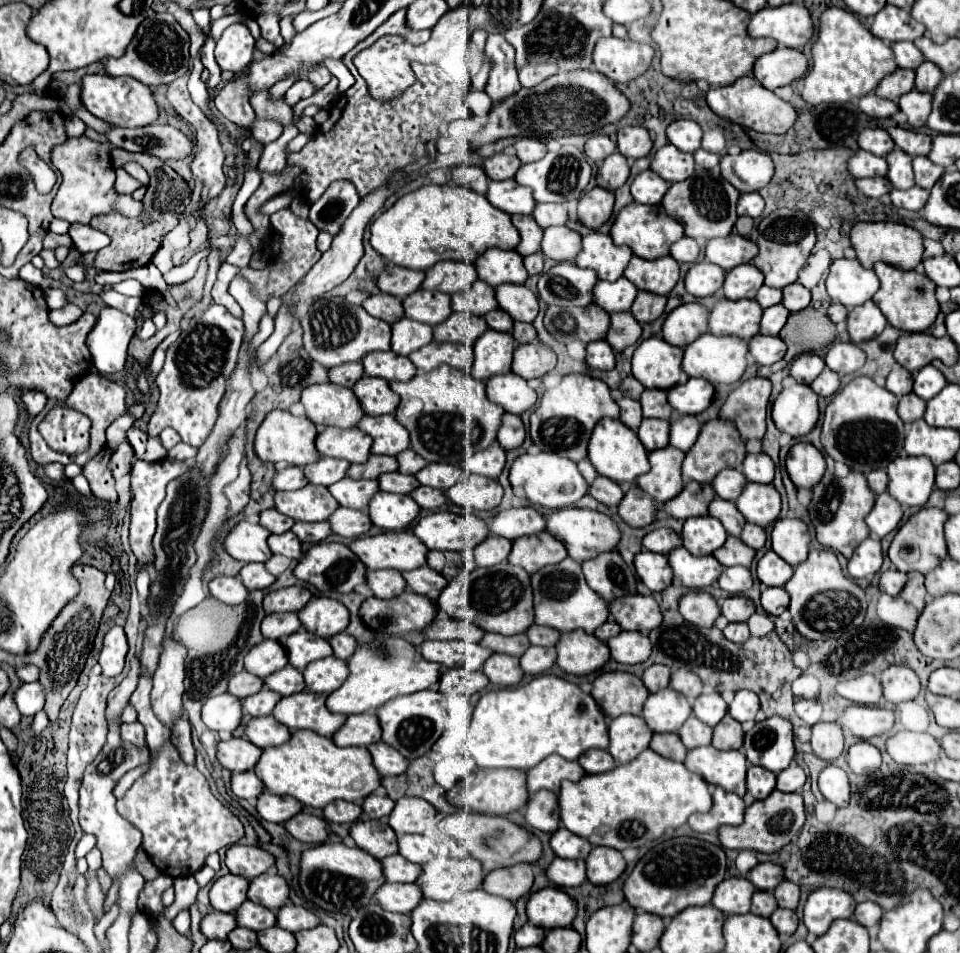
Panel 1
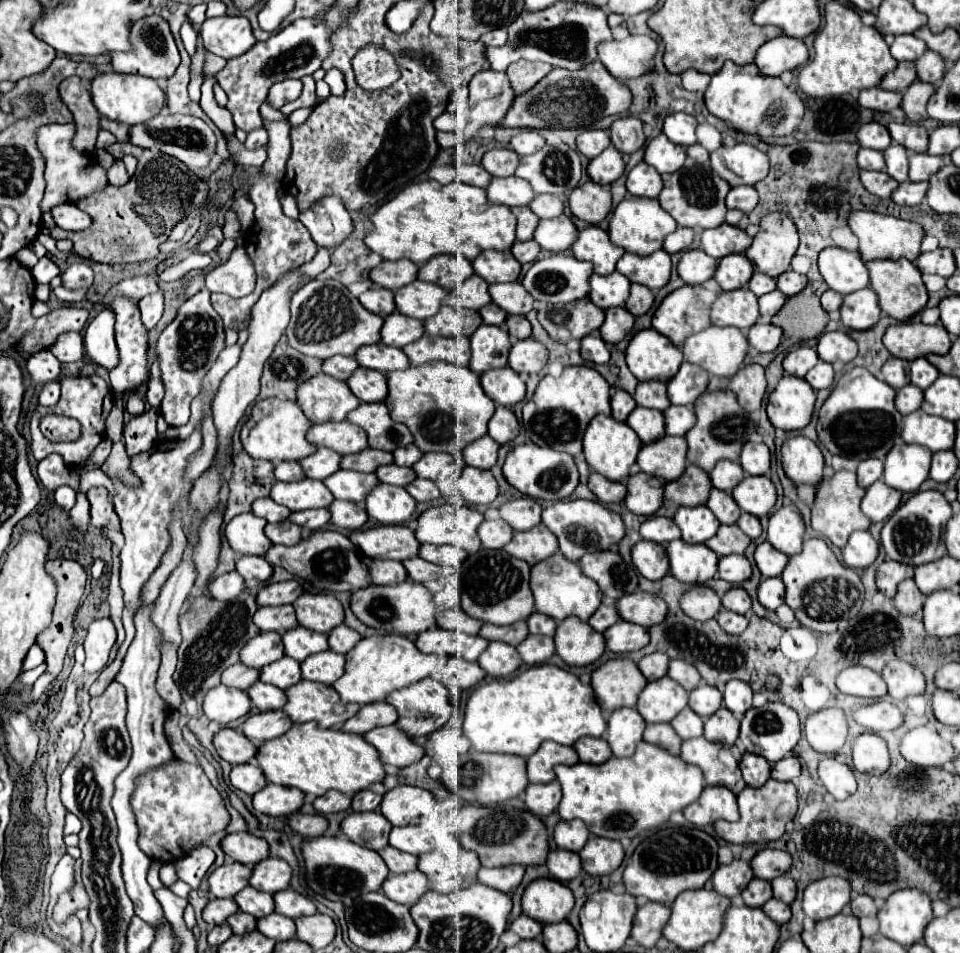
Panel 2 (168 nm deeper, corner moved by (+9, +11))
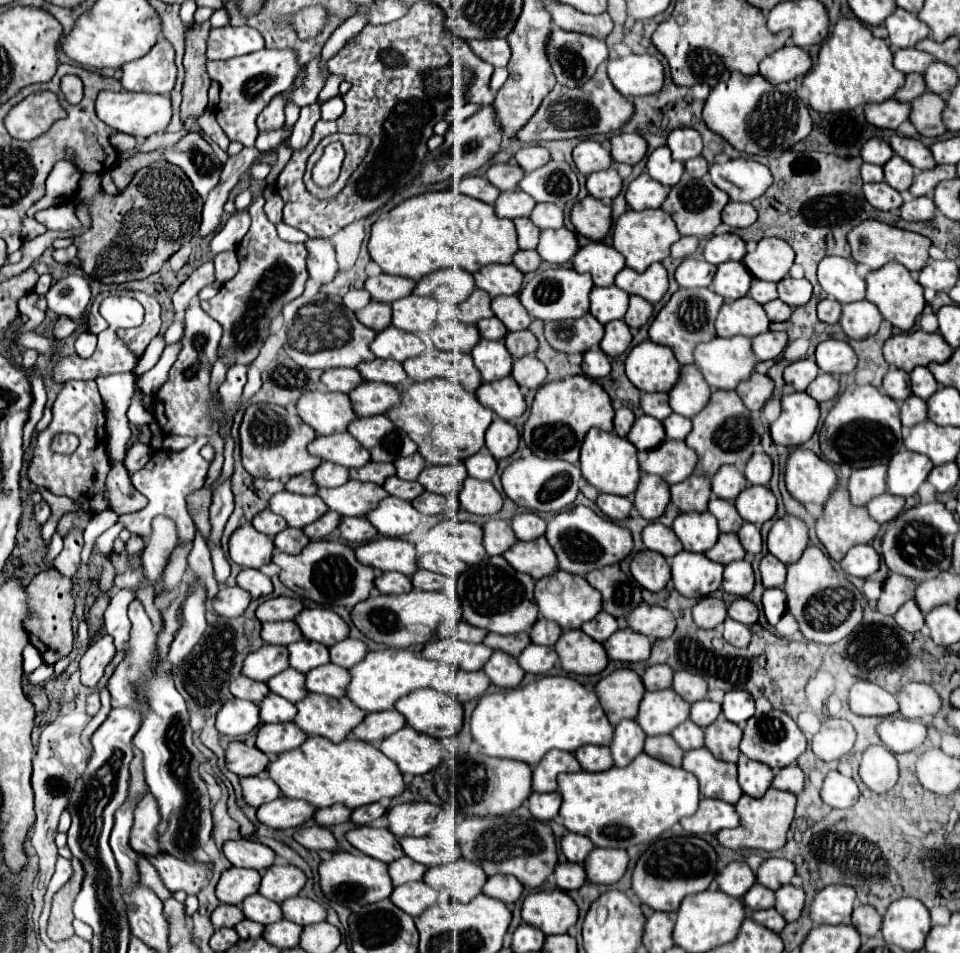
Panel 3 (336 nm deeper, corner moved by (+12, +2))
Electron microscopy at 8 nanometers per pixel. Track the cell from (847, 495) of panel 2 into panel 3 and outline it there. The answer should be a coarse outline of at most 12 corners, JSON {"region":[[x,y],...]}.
{"region":[[837,484],[815,522],[833,560],[879,532],[865,506]]}

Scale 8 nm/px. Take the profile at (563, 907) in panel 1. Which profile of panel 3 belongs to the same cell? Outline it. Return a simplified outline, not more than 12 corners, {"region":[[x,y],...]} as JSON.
{"region":[[563,890],[525,898],[521,916],[543,934],[565,934],[577,906]]}

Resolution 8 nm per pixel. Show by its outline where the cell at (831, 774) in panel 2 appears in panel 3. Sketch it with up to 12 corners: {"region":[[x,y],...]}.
{"region":[[833,770],[821,798],[831,808],[849,808],[859,798],[857,782]]}

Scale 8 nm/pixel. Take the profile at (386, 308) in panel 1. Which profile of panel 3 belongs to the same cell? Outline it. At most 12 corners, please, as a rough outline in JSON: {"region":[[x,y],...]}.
{"region":[[371,300],[355,312],[371,330],[391,324],[391,304]]}

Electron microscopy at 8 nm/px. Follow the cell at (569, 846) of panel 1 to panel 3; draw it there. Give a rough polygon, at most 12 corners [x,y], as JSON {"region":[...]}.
{"region":[[565,834],[561,850],[569,862],[581,864],[593,842],[581,834]]}

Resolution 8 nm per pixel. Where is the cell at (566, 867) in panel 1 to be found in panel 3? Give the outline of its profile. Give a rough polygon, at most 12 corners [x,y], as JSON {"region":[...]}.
{"region":[[561,862],[555,880],[561,890],[577,890],[585,882],[581,864]]}

